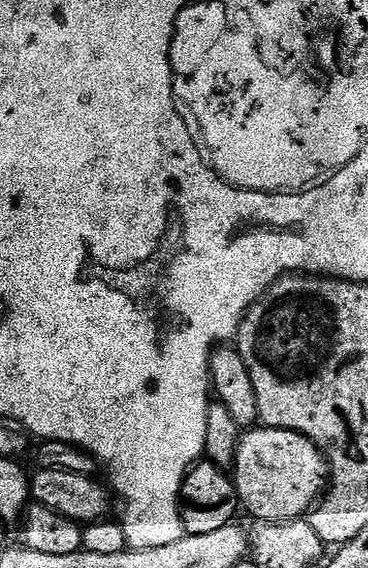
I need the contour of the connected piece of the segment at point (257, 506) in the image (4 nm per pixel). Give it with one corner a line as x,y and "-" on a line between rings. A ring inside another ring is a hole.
264,425
245,430
235,445
233,461
237,500
262,523
299,520
317,504
329,484
323,451
308,436
293,430

